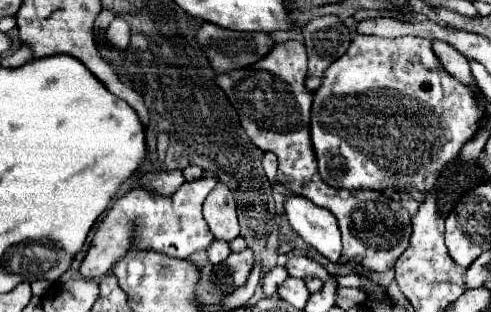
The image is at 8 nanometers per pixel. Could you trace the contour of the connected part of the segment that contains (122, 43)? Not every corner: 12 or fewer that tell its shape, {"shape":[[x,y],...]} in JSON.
{"shape":[[114,18],[106,38],[114,46],[128,46],[130,26]]}

